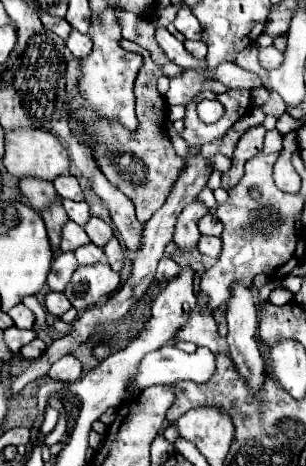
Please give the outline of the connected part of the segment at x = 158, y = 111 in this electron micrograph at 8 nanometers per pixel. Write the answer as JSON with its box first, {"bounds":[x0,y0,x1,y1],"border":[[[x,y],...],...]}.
{"bounds":[67,40,185,224],"border":[[[121,40],[121,48],[129,50],[129,52],[137,52],[143,56],[143,66],[139,70],[137,82],[135,82],[135,98],[137,98],[137,120],[139,120],[139,128],[137,132],[129,132],[125,130],[121,124],[117,122],[101,122],[93,112],[85,110],[81,106],[81,100],[75,94],[75,78],[79,78],[79,66],[77,62],[71,62],[67,66],[67,94],[71,98],[71,134],[83,138],[85,142],[89,142],[95,150],[95,158],[99,162],[99,168],[103,170],[103,174],[107,176],[107,180],[111,184],[115,184],[133,204],[137,210],[137,220],[141,224],[147,224],[147,220],[165,204],[165,198],[171,192],[171,186],[175,184],[177,176],[181,174],[181,168],[185,166],[185,158],[179,156],[173,150],[171,140],[165,134],[165,120],[167,120],[167,102],[165,98],[159,94],[157,90],[157,78],[166,74],[168,77],[179,76],[183,72],[183,68],[177,66],[169,59],[162,68],[153,62],[151,52],[141,48],[139,44],[131,42],[131,40]]]}

